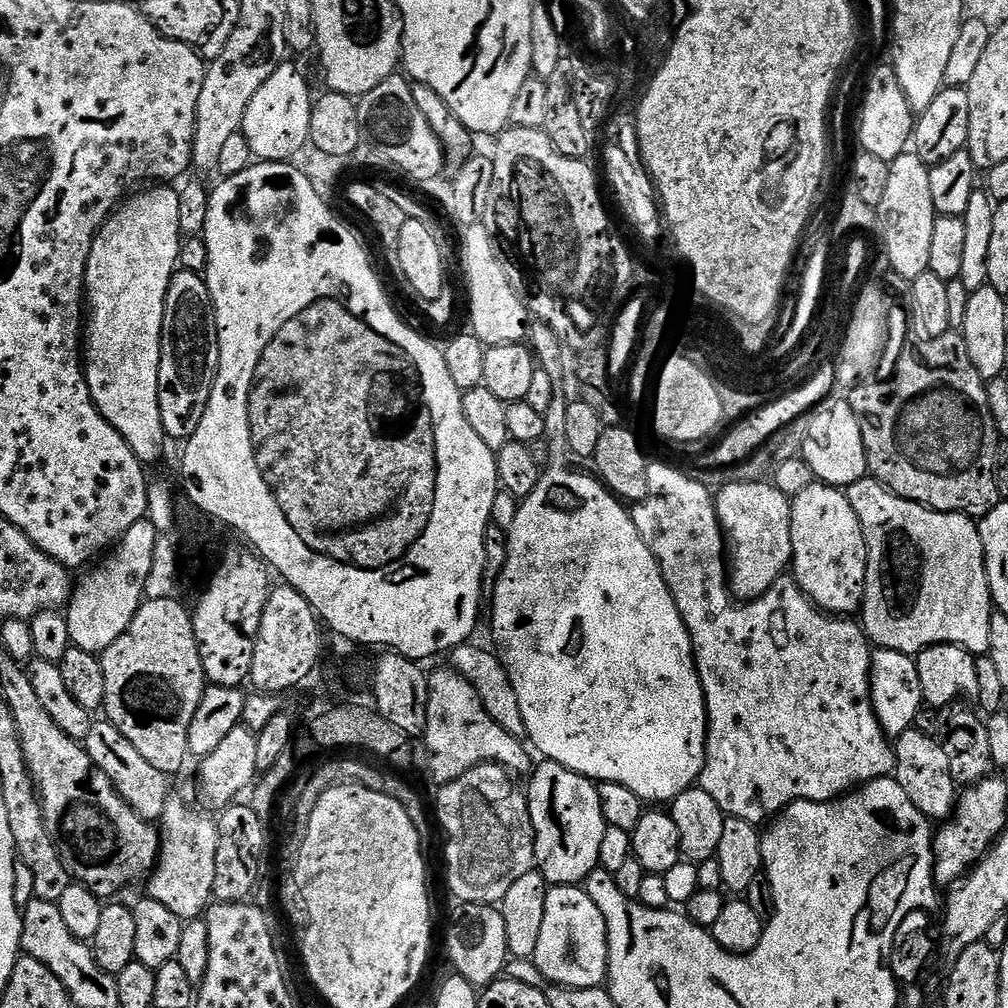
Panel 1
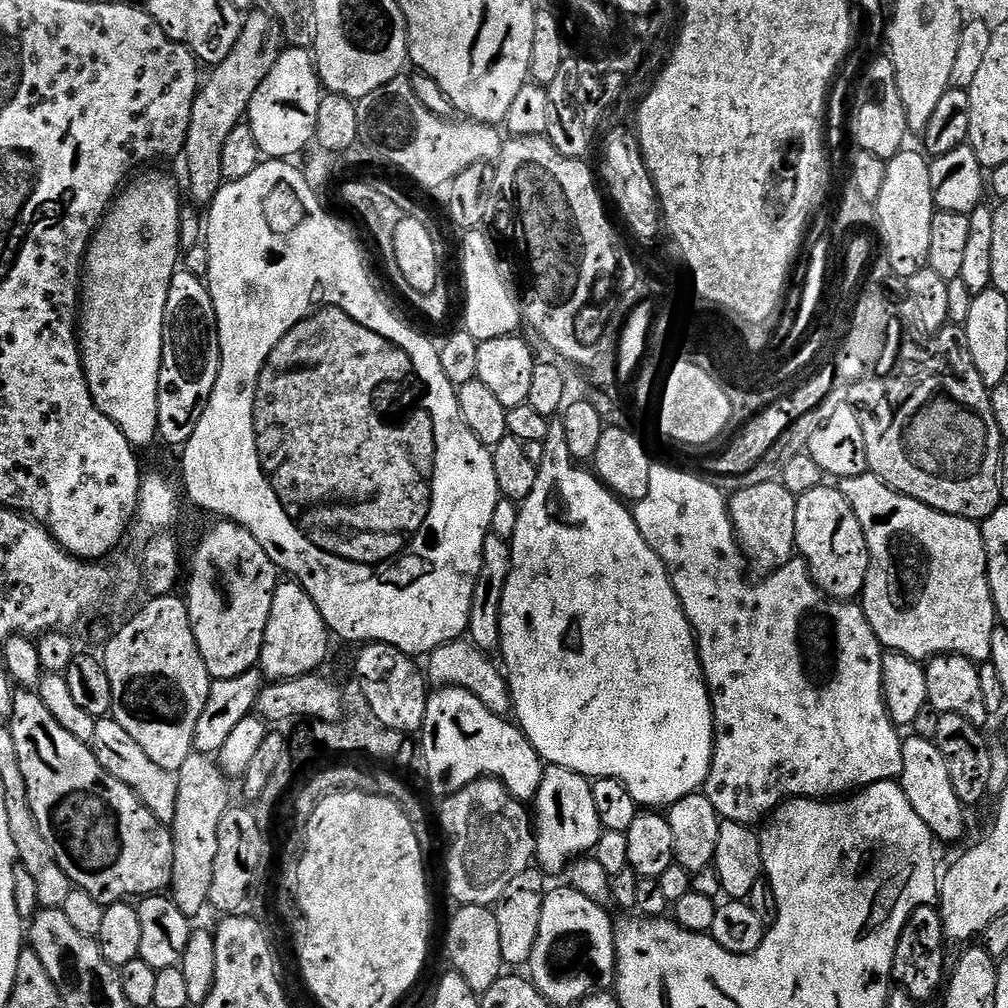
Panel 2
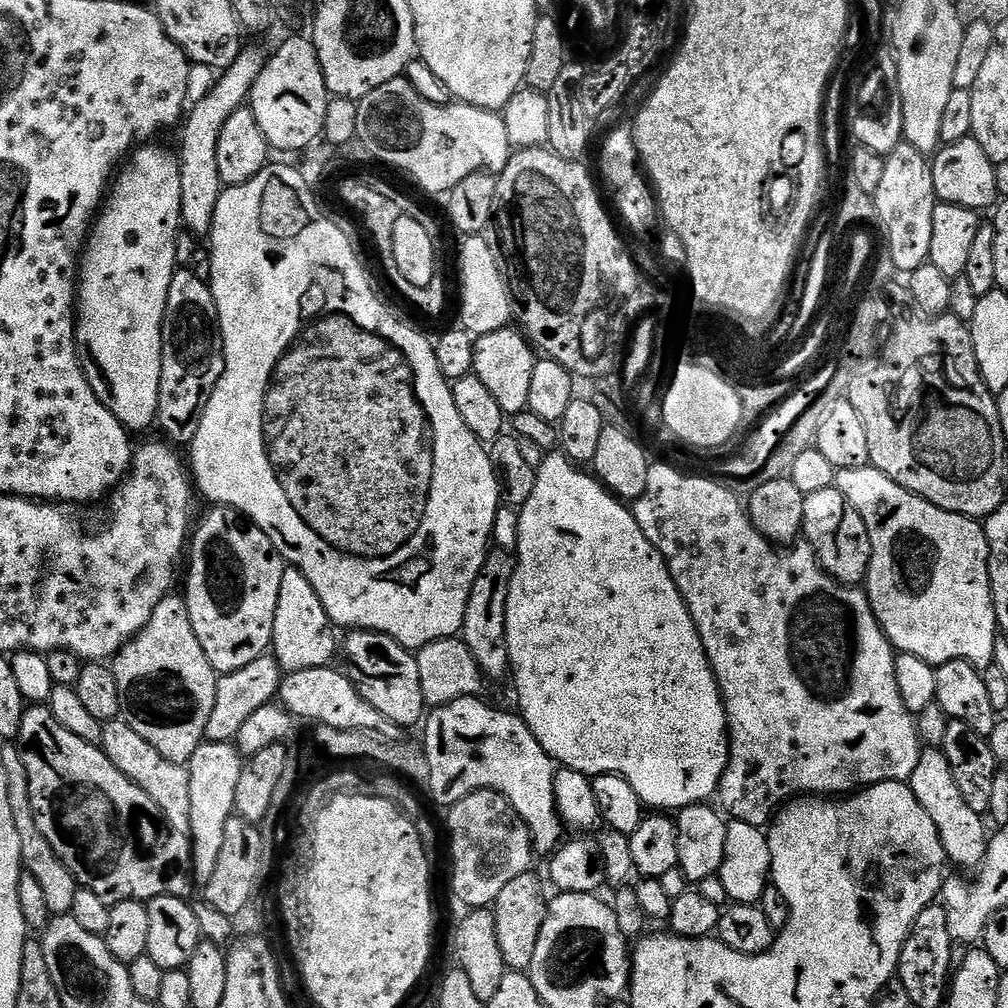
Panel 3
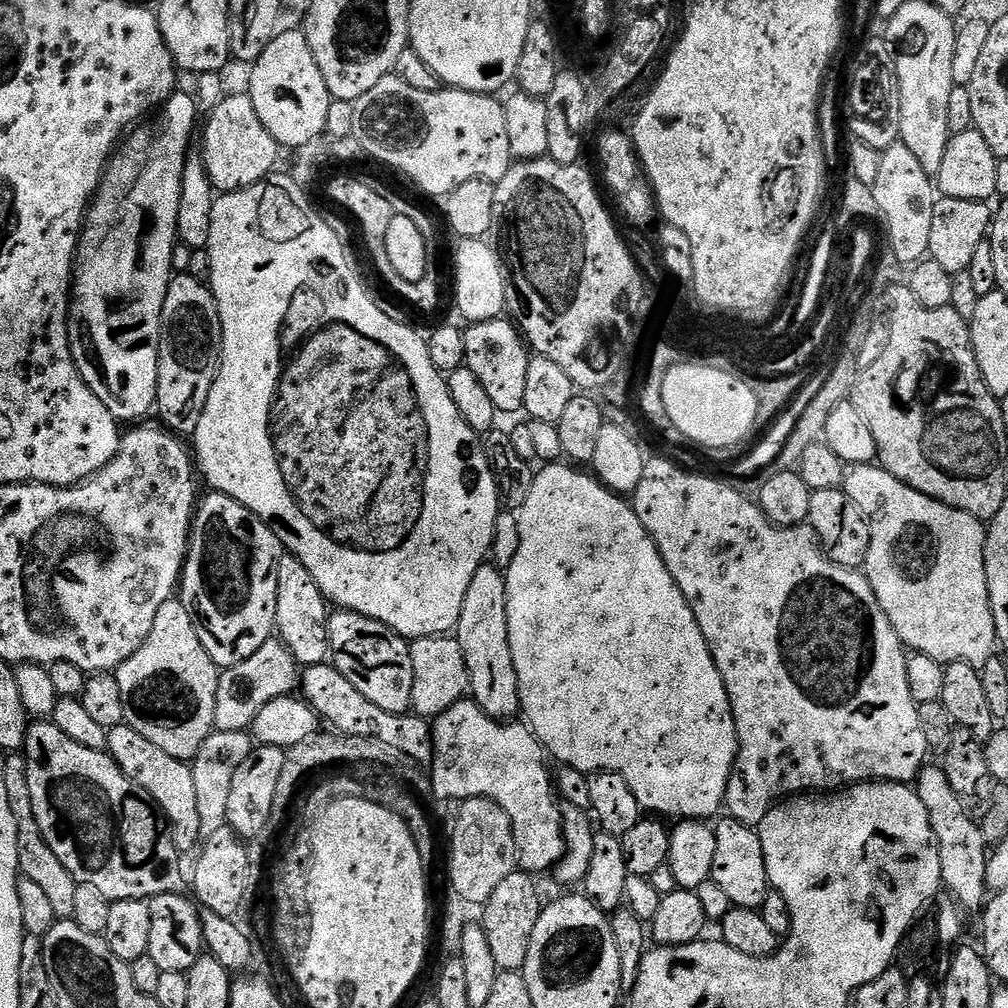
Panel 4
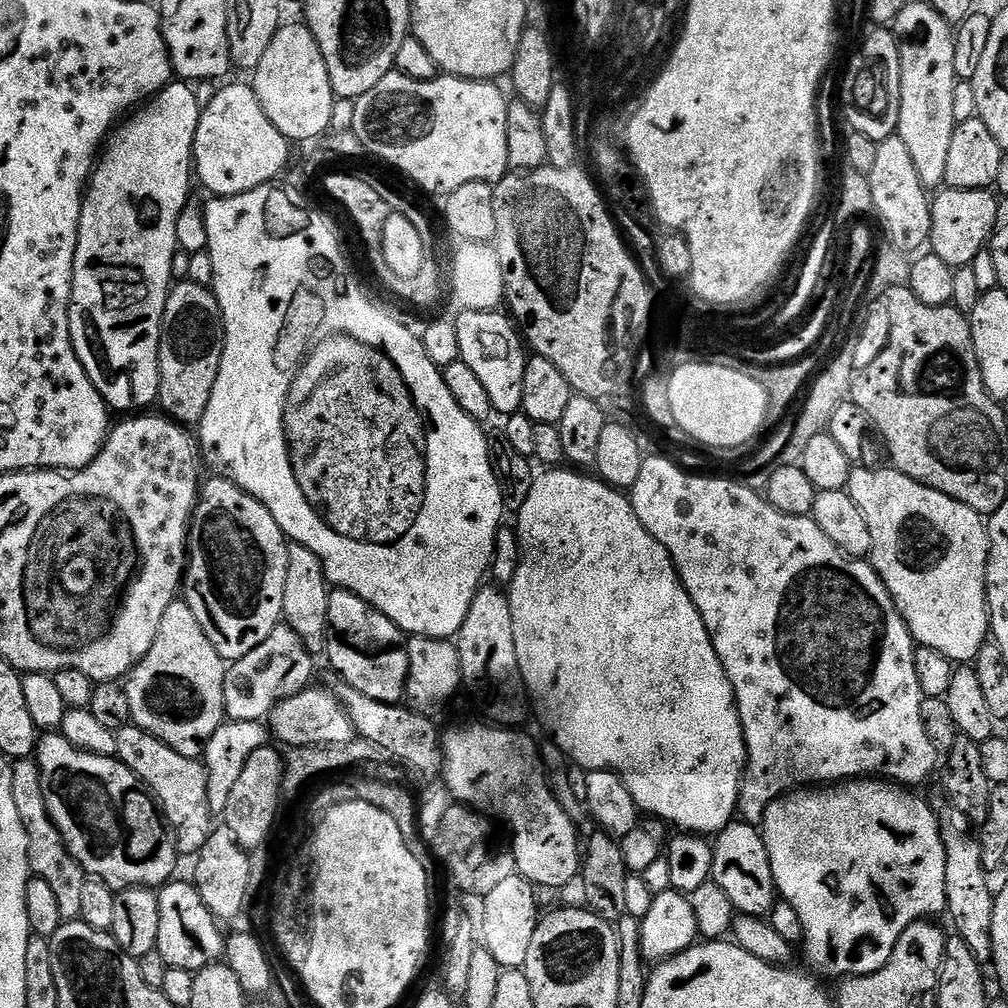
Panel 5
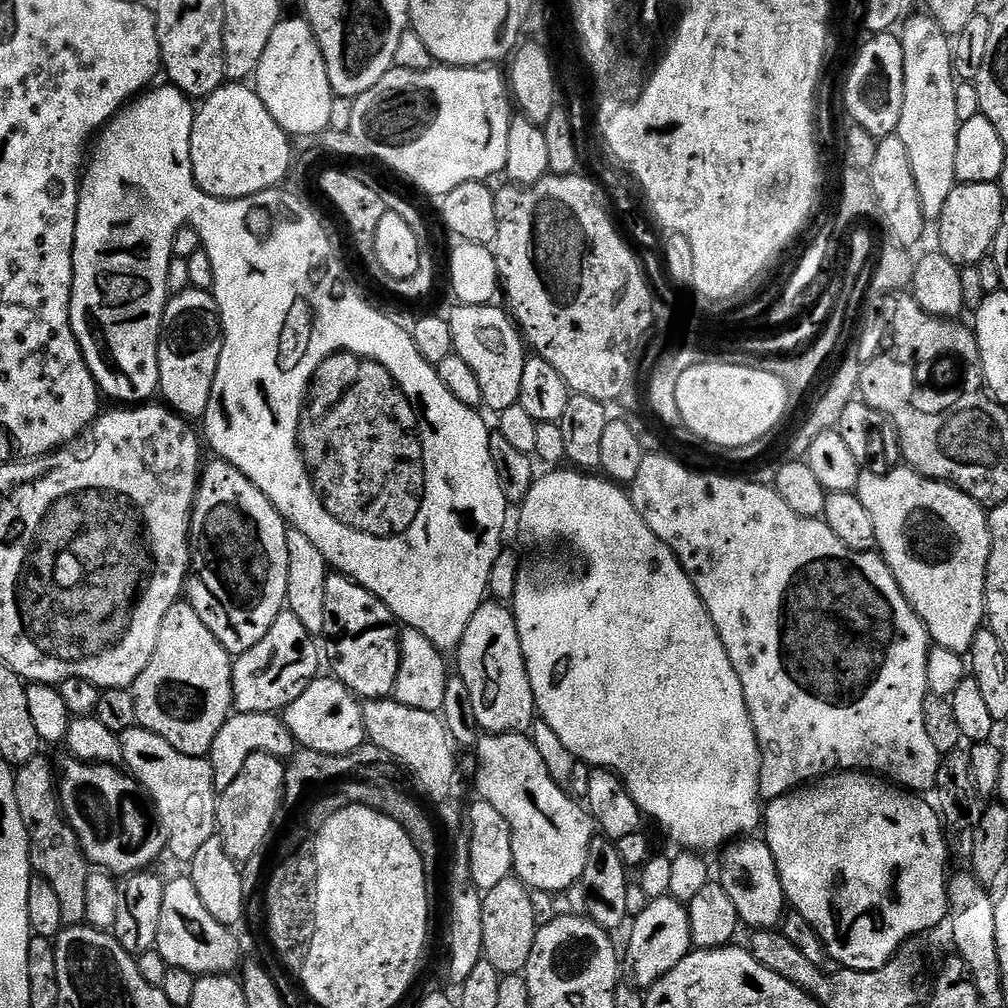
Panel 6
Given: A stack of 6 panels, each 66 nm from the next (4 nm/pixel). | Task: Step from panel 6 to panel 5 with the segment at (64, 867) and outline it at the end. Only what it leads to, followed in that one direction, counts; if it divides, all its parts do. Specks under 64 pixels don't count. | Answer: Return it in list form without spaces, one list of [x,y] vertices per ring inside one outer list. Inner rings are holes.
[[[35,759],[18,760],[12,764],[12,785],[14,786],[14,806],[18,806],[18,814],[22,818],[28,835],[28,867],[31,875],[42,878],[42,882],[47,882],[54,890],[58,910],[62,910],[62,918],[65,922],[79,920],[82,914],[82,893],[86,886],[86,873],[70,854],[70,850],[66,850],[62,842],[62,834],[58,834],[46,810],[40,785],[40,771]]]

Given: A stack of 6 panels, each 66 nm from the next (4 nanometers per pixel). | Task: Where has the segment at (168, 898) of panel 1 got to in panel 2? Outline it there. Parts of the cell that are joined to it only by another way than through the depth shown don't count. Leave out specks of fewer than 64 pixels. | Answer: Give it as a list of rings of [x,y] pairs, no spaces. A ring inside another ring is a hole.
[[[193,750],[190,758],[182,762],[176,776],[178,810],[172,823],[174,838],[174,870],[170,898],[190,918],[196,918],[203,908],[209,907],[210,882],[214,879],[214,858],[218,854],[218,822],[230,806],[228,800],[229,777],[211,755]]]

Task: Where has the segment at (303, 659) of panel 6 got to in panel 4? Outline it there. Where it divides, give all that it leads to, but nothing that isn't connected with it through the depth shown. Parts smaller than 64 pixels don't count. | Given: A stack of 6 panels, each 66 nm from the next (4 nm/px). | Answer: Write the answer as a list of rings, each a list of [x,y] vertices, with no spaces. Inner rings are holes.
[[[278,638],[267,640],[258,650],[258,653],[252,654],[245,662],[239,663],[238,666],[225,669],[220,676],[218,686],[218,699],[215,703],[215,729],[234,730],[235,732],[245,731],[252,725],[254,718],[257,717],[258,711],[273,701],[276,697],[291,695],[299,683],[300,668],[296,663],[287,647]]]

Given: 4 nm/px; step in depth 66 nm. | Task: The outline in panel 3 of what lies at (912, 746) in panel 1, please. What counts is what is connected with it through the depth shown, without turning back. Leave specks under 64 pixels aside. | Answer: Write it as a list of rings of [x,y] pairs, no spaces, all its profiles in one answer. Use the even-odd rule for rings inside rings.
[[[924,748],[918,758],[918,764],[914,766],[914,772],[910,781],[910,787],[914,798],[918,798],[918,806],[930,814],[934,821],[934,826],[938,830],[938,838],[944,847],[944,854],[949,865],[957,864],[960,868],[979,869],[980,863],[986,858],[990,832],[984,829],[981,813],[970,810],[966,806],[966,801],[962,799],[962,793],[959,792],[957,784],[954,782],[954,773],[950,771],[950,762],[946,762],[946,754],[939,748]]]

